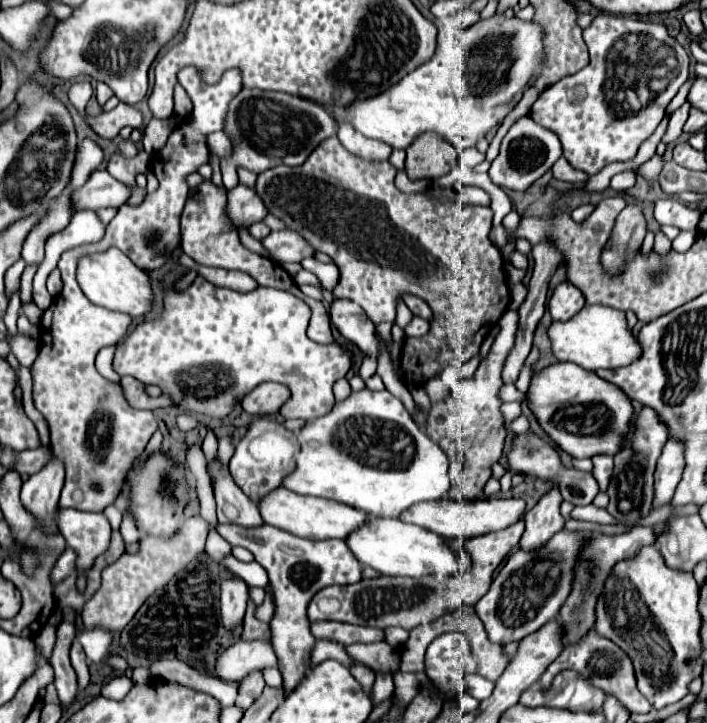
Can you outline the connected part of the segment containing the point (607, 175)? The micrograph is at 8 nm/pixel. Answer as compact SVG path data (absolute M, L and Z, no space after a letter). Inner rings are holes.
M635 159L633 163L611 163L607 165L601 173L597 173L595 177L591 177L591 181L585 185L587 193L601 193L609 187L609 179L621 171L633 171L635 169Z

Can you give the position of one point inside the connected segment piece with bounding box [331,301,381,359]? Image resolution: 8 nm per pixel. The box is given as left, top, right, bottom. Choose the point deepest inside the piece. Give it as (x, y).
(348, 317)

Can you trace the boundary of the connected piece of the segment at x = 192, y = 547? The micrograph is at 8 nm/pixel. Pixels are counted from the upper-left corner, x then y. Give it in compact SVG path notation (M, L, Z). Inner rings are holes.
M193 515L185 519L177 537L173 539L159 539L159 537L143 537L139 541L137 553L123 553L115 563L107 565L101 573L103 583L99 591L83 605L81 619L89 627L105 625L107 629L121 631L137 613L149 595L157 589L163 589L181 569L187 569L205 549L205 541L209 535L209 523L201 515Z

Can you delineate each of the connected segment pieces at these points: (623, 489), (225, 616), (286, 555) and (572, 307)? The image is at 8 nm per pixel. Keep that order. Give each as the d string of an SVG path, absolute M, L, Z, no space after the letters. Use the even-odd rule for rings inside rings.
M643 407L643 411L635 419L635 431L627 437L621 453L615 455L615 473L613 473L613 479L611 479L611 487L607 491L607 495L611 499L609 505L607 505L607 511L627 529L635 527L637 521L647 517L653 509L653 473L655 473L657 457L659 457L667 437L669 437L667 425L657 417L657 413L653 409ZM619 499L631 501L633 509L629 513L621 513L617 509Z
M229 579L221 583L221 619L229 635L235 635L245 617L245 607L249 599L249 587L241 579Z
M217 523L215 529L231 545L249 549L255 555L255 561L269 573L275 603L275 613L271 621L273 649L279 661L279 671L283 675L283 687L287 697L313 669L313 665L309 663L309 653L317 639L313 637L307 619L307 605L311 597L329 585L349 585L361 581L363 565L357 561L357 557L353 557L353 553L349 553L345 541L309 541L265 523L259 529Z
M561 283L555 287L551 299L549 299L549 313L555 321L565 322L577 313L577 309L583 309L585 297L573 283Z

